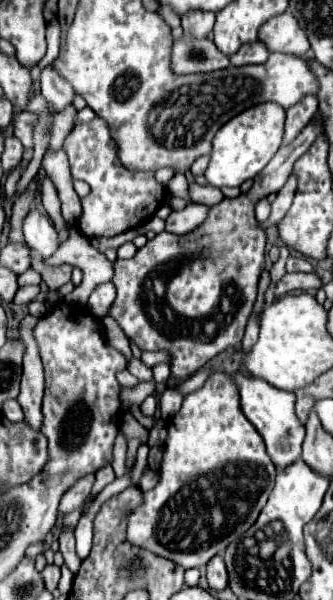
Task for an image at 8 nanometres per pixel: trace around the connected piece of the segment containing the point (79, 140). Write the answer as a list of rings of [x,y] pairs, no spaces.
[[[96,116],[88,124],[76,124],[64,140],[64,148],[70,158],[72,178],[84,180],[90,186],[90,194],[84,198],[84,212],[76,222],[84,236],[116,236],[142,226],[166,200],[166,188],[156,182],[154,172],[132,172],[122,166],[118,158],[118,144],[102,118]]]

